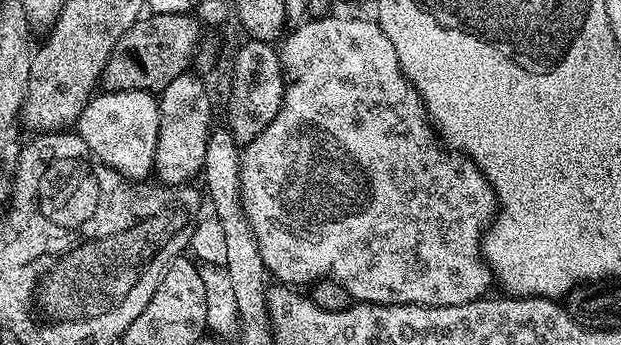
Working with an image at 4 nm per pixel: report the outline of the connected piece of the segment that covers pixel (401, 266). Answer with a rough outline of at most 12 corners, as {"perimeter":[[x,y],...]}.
{"perimeter":[[373,18],[285,36],[295,83],[241,148],[302,239],[279,284],[487,294],[498,197]]}

